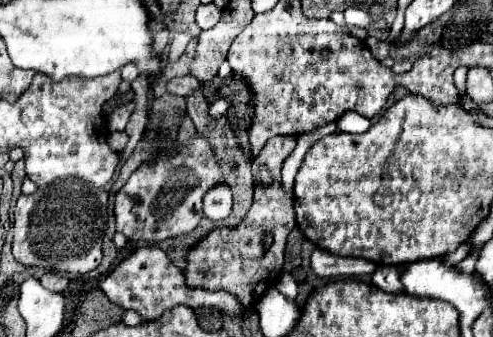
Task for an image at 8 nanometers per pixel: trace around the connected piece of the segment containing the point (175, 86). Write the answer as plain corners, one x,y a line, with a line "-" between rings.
191,75
181,77
181,79
171,79
171,81
167,83
167,91
169,91
169,93
177,93
177,95
181,95
181,97
193,95
199,87
201,87
201,83
199,83
195,77
191,77

